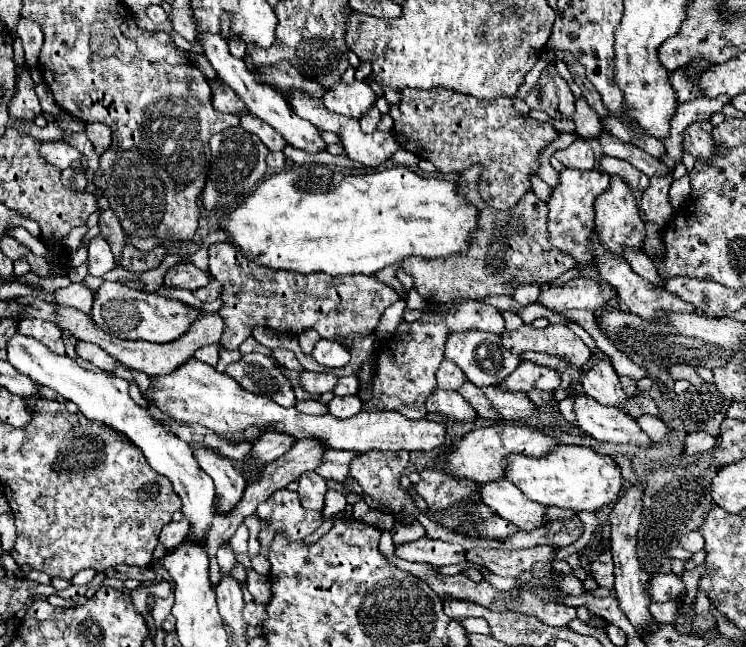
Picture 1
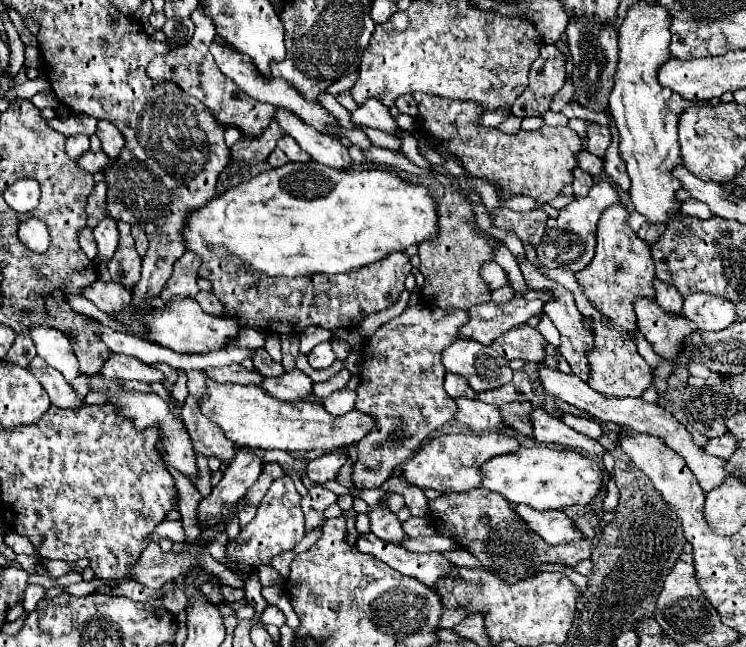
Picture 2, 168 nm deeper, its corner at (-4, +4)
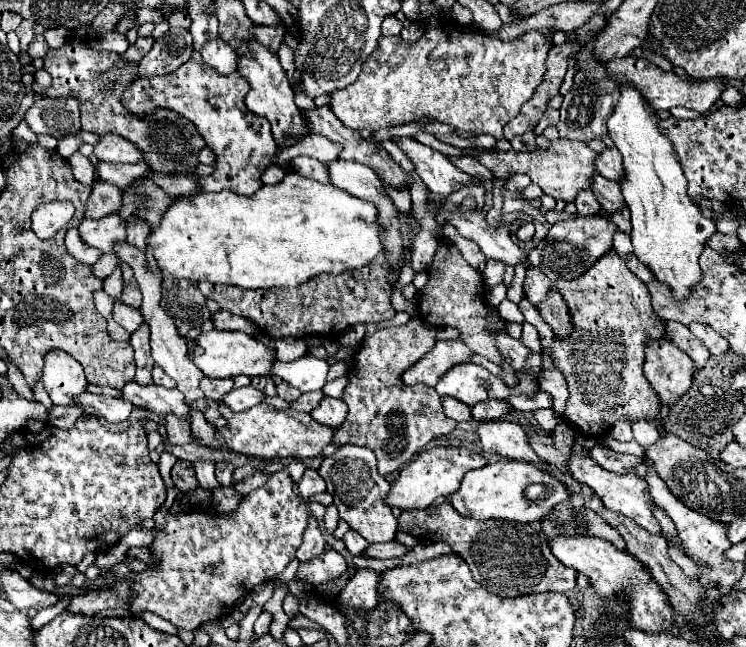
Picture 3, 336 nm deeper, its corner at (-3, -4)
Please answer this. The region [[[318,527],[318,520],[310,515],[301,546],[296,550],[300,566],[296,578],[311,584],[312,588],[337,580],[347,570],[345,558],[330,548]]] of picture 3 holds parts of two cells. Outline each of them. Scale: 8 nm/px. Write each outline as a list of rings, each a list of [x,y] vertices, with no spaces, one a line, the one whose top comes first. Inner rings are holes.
[[[310,515],[307,529],[303,535],[301,546],[296,550],[296,560],[299,563],[314,560],[315,557],[326,552],[327,542],[320,532],[318,520],[313,515]]]
[[[327,545],[326,552],[322,552],[314,560],[300,563],[296,578],[304,580],[316,589],[316,586],[323,584],[323,582],[337,580],[346,570],[345,558]]]

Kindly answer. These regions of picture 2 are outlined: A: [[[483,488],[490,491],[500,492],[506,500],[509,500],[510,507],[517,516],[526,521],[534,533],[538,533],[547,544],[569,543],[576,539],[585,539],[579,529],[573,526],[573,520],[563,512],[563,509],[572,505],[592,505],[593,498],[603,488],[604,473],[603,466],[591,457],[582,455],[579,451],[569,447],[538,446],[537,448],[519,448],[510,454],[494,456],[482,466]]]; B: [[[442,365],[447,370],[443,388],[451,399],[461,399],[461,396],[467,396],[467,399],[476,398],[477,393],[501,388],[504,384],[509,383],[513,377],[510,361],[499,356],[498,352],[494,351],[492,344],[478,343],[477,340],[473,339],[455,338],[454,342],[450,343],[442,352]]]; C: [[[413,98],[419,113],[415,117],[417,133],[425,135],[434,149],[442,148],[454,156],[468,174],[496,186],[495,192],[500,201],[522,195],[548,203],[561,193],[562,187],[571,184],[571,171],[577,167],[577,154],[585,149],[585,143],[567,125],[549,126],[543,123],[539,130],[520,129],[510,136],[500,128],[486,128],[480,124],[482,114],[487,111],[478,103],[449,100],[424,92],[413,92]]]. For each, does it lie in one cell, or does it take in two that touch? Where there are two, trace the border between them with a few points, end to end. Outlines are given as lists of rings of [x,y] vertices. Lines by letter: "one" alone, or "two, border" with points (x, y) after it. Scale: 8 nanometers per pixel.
A: two, border (510, 503), (526, 503), (535, 509), (562, 510)
B: two, border (447, 371), (461, 376), (476, 393)
C: one

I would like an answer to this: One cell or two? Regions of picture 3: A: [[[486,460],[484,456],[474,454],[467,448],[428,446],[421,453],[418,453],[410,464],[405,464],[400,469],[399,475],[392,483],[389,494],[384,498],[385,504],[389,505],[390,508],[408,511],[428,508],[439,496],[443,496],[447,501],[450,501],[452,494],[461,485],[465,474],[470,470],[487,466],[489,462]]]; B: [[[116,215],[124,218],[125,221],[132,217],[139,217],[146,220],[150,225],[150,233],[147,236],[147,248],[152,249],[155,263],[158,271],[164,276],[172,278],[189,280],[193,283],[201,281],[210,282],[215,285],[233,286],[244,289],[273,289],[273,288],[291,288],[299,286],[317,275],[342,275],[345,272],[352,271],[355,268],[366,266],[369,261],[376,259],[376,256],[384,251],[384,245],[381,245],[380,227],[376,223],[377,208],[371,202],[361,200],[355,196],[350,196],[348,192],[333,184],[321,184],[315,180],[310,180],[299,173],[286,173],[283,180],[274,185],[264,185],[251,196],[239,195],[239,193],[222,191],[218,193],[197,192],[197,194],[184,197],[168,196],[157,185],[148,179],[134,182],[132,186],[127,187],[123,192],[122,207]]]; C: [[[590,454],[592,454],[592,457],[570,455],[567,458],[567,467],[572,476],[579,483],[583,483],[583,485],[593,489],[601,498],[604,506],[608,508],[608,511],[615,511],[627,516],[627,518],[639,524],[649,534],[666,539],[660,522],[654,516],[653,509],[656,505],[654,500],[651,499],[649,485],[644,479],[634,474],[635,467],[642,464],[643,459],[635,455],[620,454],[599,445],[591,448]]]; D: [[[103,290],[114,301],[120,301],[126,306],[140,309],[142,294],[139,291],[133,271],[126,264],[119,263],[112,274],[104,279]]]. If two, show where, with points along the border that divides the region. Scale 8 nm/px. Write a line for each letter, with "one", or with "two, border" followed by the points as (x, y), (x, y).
A: one
B: two, border (178, 199), (163, 212), (160, 222), (150, 229)
C: two, border (591, 457), (602, 467), (615, 473), (633, 473)
D: two, border (119, 265), (123, 280), (120, 300)

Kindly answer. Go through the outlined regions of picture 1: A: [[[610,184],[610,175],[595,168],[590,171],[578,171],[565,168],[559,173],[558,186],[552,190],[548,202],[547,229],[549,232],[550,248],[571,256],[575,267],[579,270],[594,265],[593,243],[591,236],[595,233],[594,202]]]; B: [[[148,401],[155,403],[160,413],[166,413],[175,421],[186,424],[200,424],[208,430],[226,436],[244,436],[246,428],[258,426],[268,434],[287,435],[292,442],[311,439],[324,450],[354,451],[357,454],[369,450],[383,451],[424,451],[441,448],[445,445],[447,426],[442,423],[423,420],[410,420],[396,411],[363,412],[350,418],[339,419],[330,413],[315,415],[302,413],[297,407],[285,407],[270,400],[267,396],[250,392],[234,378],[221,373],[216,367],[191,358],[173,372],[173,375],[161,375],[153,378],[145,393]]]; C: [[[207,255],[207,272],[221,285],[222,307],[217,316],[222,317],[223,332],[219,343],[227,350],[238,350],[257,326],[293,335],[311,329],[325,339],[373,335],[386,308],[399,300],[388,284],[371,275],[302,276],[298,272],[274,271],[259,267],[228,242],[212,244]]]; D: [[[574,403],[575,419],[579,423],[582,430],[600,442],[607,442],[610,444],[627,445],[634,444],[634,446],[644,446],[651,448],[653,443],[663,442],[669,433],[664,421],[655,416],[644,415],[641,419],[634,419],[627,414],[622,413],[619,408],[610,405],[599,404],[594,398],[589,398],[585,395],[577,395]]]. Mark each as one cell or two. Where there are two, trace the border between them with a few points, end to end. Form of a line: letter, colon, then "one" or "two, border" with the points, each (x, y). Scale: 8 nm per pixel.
A: one
B: one
C: one
D: two, border (637, 419), (639, 427), (653, 442)

